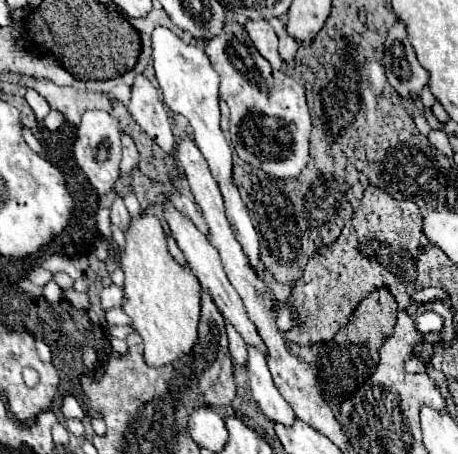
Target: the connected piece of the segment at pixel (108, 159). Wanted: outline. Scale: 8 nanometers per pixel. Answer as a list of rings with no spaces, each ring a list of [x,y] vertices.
[[[87,111],[83,113],[81,125],[77,127],[75,141],[75,159],[79,167],[85,171],[91,185],[97,189],[101,198],[119,179],[119,159],[121,159],[121,129],[117,119],[113,119],[107,111]]]

